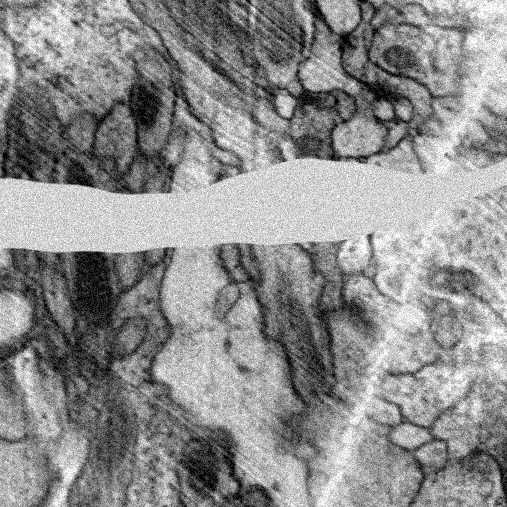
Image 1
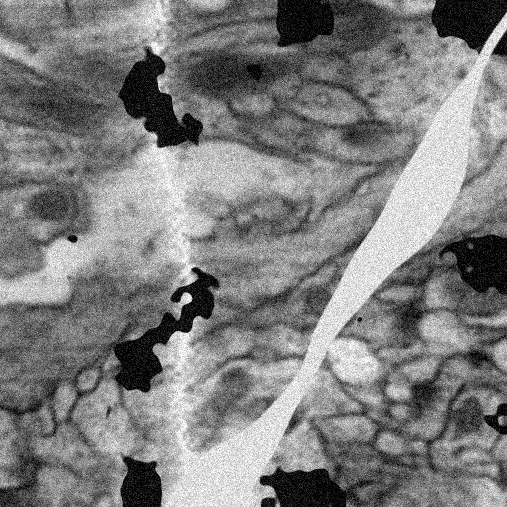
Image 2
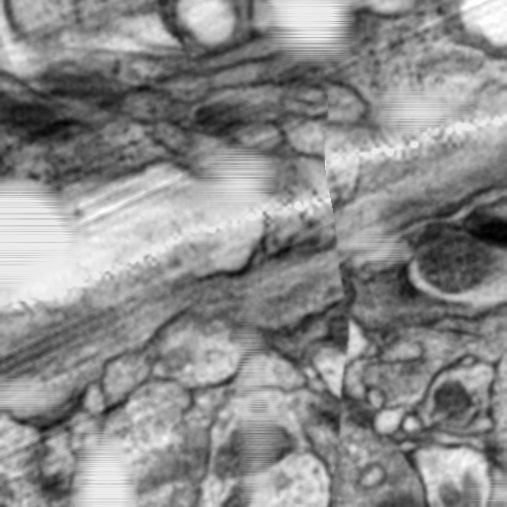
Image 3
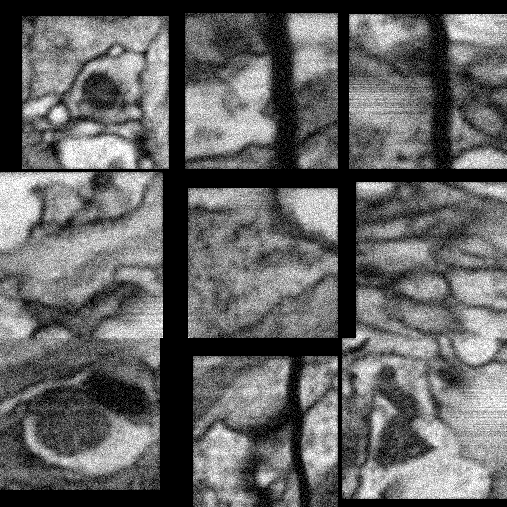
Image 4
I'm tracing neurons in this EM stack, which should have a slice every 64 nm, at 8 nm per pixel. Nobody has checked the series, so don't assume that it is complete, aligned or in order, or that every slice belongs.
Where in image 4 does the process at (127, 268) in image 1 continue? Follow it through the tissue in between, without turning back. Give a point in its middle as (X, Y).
(423, 286)

